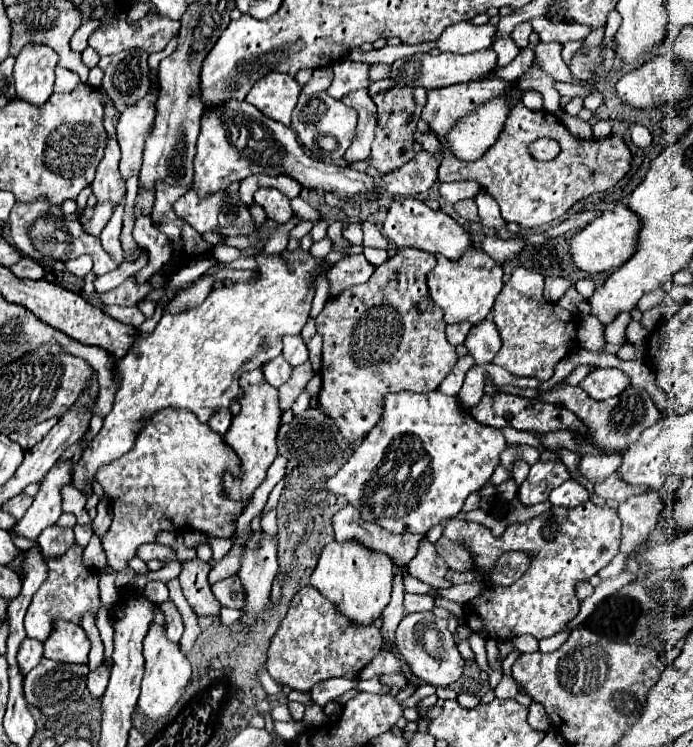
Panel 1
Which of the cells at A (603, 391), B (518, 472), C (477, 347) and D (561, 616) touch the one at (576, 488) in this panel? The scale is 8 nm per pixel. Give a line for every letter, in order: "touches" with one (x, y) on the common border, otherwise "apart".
A: apart
B: apart
C: apart
D: touches (570, 507)

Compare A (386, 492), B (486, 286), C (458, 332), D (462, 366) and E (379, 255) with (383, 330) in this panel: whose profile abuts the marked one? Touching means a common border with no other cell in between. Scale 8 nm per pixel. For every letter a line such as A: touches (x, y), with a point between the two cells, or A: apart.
A: touches (396, 391)
B: touches (429, 293)
C: touches (446, 337)
D: touches (448, 374)
E: touches (381, 263)

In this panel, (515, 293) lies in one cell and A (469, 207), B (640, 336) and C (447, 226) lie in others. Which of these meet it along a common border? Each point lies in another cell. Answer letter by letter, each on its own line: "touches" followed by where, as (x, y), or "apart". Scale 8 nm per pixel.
A: apart
B: apart
C: apart

